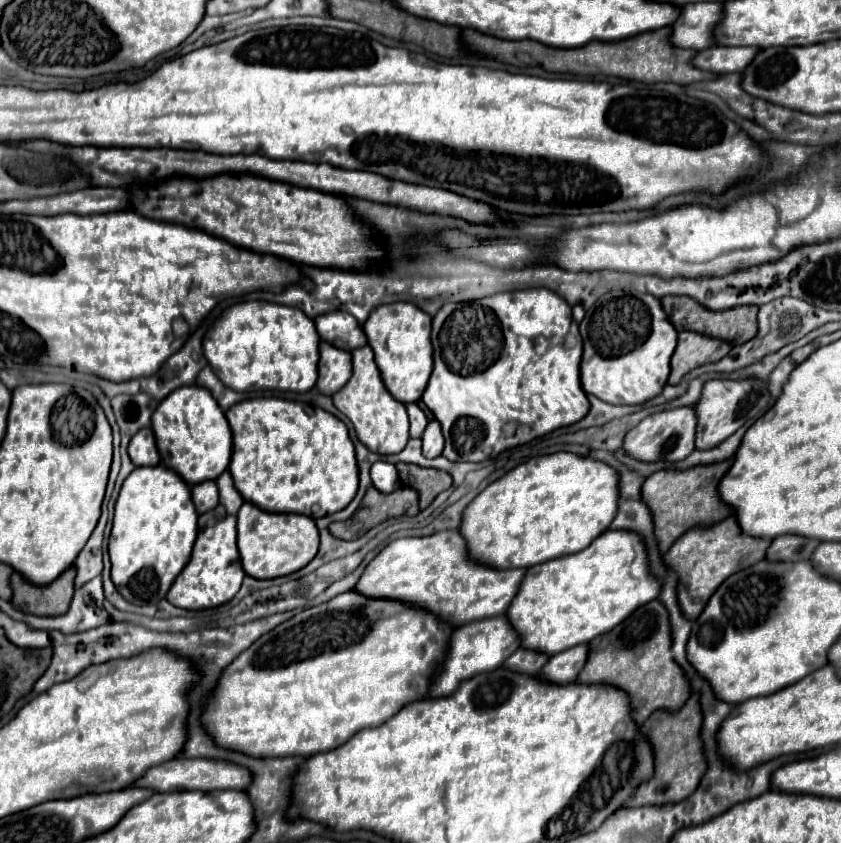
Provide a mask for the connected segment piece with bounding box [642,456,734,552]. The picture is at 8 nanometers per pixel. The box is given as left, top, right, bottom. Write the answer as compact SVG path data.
M734 456L716 462L716 464L706 464L706 466L694 466L688 470L660 470L652 476L646 478L642 486L642 498L650 506L654 514L654 526L656 526L656 536L658 536L658 546L660 552L668 552L668 548L690 528L694 526L704 526L712 522L720 522L734 514L734 508L726 504L720 498L718 484L726 476L734 462Z

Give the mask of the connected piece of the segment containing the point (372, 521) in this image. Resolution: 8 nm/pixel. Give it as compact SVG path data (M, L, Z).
M370 486L360 508L356 510L356 514L346 522L332 522L328 526L328 530L336 538L354 540L388 518L402 516L402 514L416 516L418 512L420 512L420 508L418 508L418 492L416 490L404 486L390 494L382 494L380 490Z

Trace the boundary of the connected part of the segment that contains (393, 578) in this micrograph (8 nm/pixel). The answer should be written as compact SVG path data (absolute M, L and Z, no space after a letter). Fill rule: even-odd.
M454 528L424 538L392 540L366 566L356 590L372 598L400 598L412 606L432 610L438 618L444 618L454 626L462 626L472 620L490 618L492 614L506 614L524 574L526 568L498 570L474 562L460 528Z

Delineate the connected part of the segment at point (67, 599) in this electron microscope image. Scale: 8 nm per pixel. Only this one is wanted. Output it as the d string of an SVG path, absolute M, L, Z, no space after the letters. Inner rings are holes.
M70 566L54 582L36 586L30 584L20 572L12 574L12 604L14 608L38 616L58 616L64 614L72 602L74 594L76 566Z

